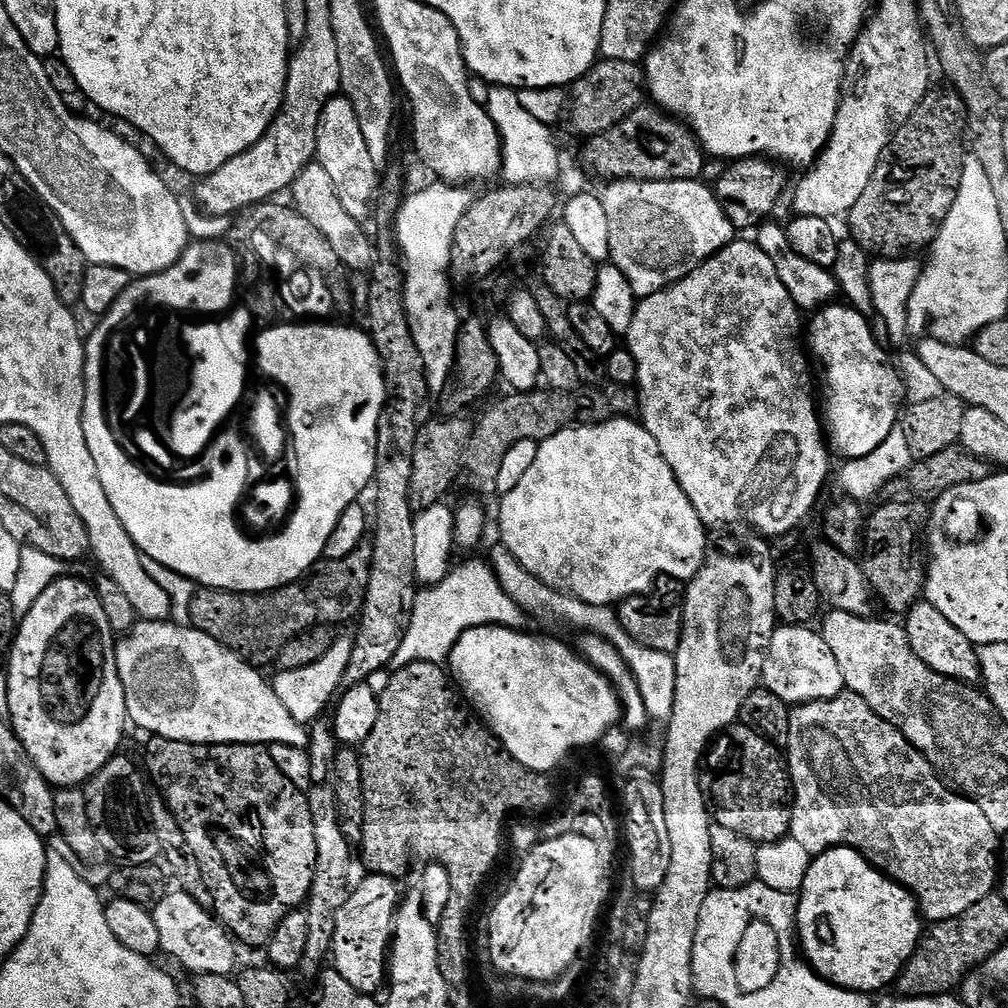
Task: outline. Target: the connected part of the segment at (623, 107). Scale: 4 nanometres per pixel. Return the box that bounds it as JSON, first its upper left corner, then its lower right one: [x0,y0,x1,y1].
[566,59,646,138]

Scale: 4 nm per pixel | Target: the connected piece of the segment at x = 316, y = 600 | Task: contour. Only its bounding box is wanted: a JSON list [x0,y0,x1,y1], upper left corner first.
[190,542,372,665]

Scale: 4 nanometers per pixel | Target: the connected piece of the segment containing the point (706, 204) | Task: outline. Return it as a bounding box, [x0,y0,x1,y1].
[600,179,738,298]

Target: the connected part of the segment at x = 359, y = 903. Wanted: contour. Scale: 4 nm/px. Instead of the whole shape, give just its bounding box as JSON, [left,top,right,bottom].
[330,874,398,994]

